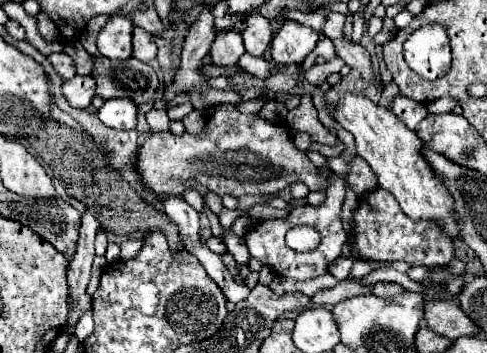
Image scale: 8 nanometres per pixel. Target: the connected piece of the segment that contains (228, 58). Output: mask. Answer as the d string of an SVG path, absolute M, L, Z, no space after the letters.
M221 33L215 37L211 45L211 57L215 65L235 65L239 57L245 53L241 33Z

